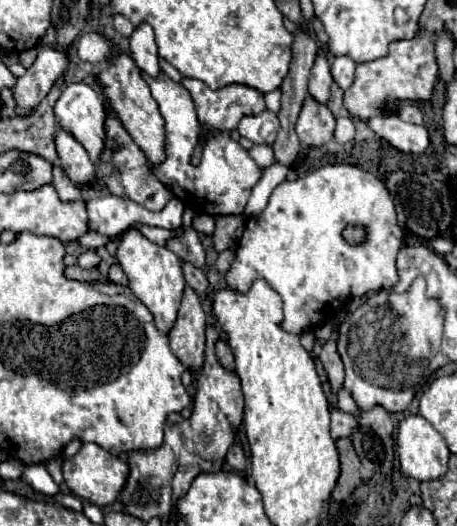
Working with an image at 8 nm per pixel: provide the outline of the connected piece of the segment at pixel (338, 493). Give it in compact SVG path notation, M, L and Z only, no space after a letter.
M339 438L337 450L341 456L341 476L333 490L333 500L343 502L361 484L361 474L359 474L361 464L359 464L359 456L355 456L355 448L351 448L349 438Z

